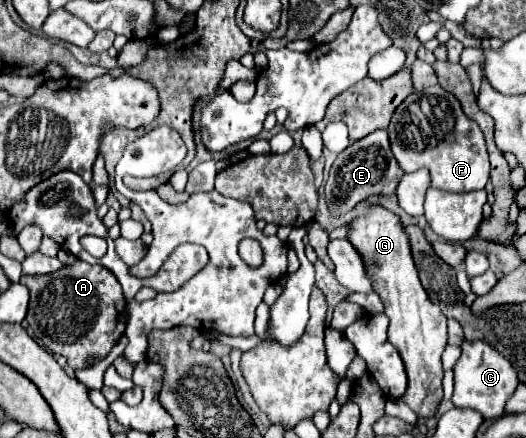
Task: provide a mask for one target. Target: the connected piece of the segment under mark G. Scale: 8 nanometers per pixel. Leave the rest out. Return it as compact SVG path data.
M370 208L362 218L350 222L348 240L362 250L362 258L366 260L370 274L374 276L374 292L384 302L384 314L390 318L388 340L398 348L406 374L408 374L408 390L402 398L420 418L434 416L440 400L442 400L442 362L440 356L448 342L446 336L446 316L442 316L440 308L430 302L426 290L418 280L418 272L410 254L408 236L394 212L386 208Z

